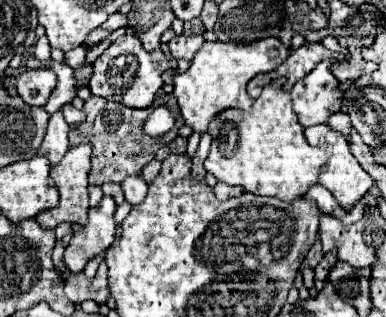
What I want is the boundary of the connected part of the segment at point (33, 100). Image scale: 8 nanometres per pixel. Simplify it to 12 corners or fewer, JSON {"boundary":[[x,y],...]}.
{"boundary":[[50,68],[26,70],[16,90],[28,106],[44,106],[56,88]]}

